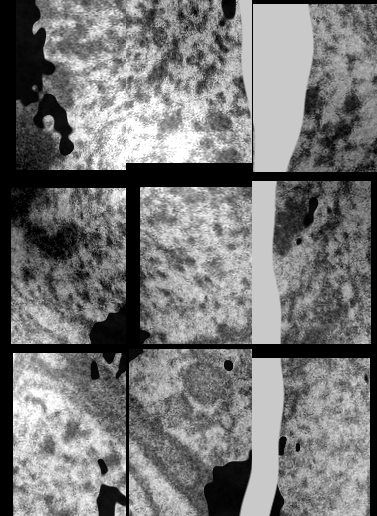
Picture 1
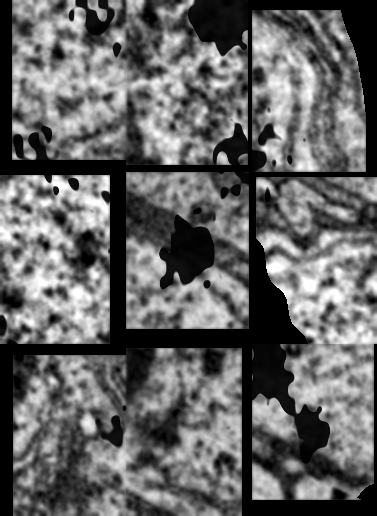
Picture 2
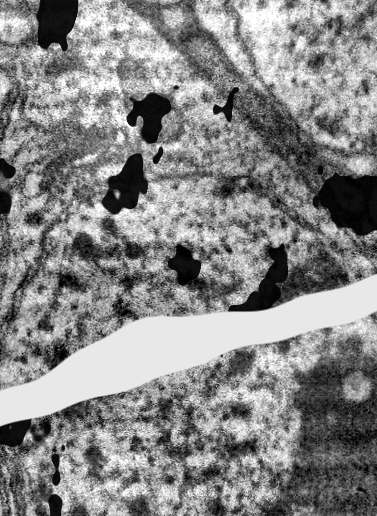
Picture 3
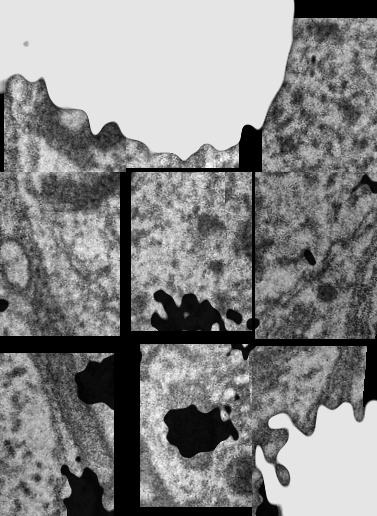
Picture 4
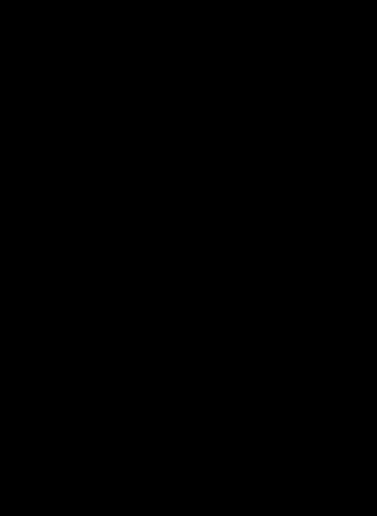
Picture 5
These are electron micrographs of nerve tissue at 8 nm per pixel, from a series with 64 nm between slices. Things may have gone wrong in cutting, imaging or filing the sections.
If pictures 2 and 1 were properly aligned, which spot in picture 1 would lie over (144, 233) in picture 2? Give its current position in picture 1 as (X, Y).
(95, 407)

